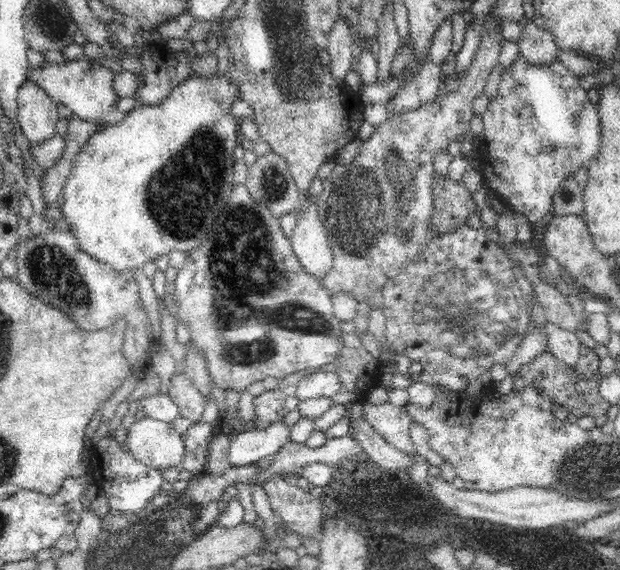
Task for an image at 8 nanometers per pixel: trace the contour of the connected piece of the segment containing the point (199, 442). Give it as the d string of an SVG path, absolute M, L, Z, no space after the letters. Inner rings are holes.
M221 414L214 422L203 423L199 421L198 423L193 423L182 434L184 452L179 462L181 470L188 470L188 472L194 472L197 475L206 471L209 438L212 437L212 431L220 421Z

